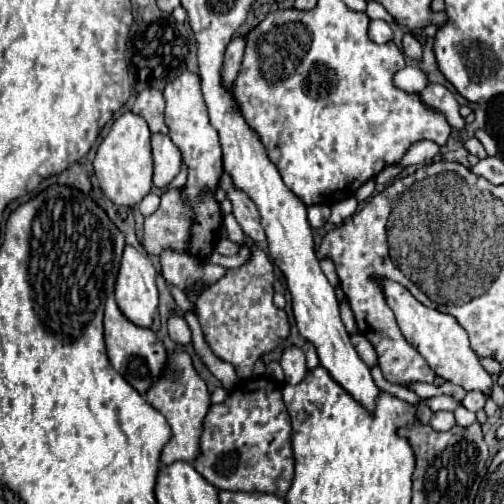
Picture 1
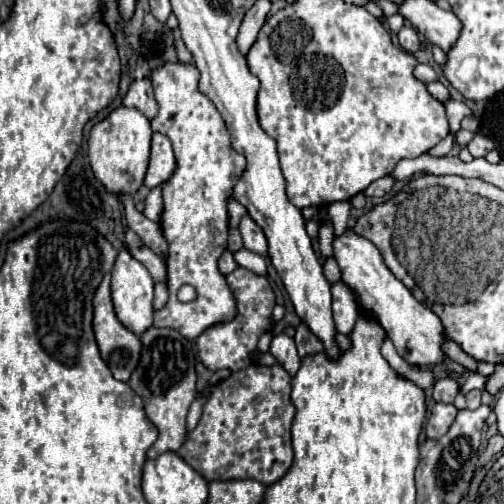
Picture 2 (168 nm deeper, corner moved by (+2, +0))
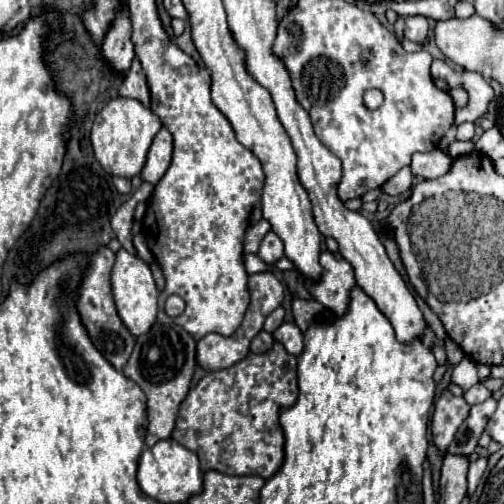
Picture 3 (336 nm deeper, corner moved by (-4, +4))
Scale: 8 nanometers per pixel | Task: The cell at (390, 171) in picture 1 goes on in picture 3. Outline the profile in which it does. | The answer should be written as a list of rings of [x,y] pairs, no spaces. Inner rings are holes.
[[[439,149],[427,151],[427,153],[413,153],[413,161],[411,161],[411,169],[415,177],[421,179],[437,179],[443,173],[449,171],[451,167],[451,157],[441,153]]]

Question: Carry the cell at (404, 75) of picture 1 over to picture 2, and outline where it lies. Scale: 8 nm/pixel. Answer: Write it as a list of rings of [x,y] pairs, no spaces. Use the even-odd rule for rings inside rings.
[[[417,65],[415,71],[413,71],[413,75],[415,75],[419,81],[423,81],[423,83],[437,81],[437,73],[435,73],[433,67],[429,67],[429,65]]]

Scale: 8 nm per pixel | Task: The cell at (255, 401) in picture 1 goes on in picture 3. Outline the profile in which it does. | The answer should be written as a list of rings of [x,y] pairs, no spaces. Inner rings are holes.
[[[275,341],[265,353],[249,353],[229,369],[207,373],[183,399],[171,439],[195,451],[203,471],[215,469],[227,475],[257,475],[269,479],[279,469],[279,463],[283,463],[279,409],[291,407],[299,393],[295,363],[295,355],[287,353],[285,347]],[[245,419],[249,419],[249,425],[243,435],[237,429],[239,425],[243,427]],[[257,429],[265,431],[261,433],[261,441]]]

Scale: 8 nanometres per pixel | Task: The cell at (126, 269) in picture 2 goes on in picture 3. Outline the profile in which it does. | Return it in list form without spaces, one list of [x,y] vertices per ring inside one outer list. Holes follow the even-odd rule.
[[[125,249],[117,251],[117,261],[111,271],[111,289],[113,289],[113,299],[117,305],[117,313],[125,327],[131,331],[131,335],[143,335],[151,329],[157,317],[157,297],[159,291],[155,287],[151,269],[147,267],[145,261],[141,261],[137,255],[127,253]]]

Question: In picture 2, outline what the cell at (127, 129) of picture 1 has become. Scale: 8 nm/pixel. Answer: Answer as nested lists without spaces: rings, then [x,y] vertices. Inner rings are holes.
[[[119,107],[101,123],[91,129],[89,135],[89,163],[95,177],[113,195],[135,195],[143,185],[147,165],[149,165],[149,145],[151,145],[151,125],[145,115],[137,109]]]

